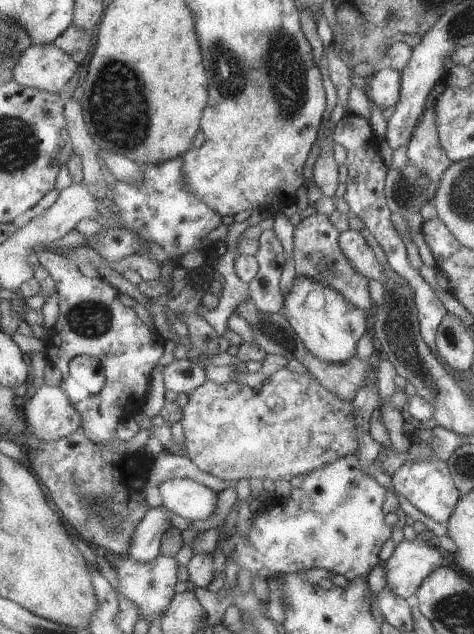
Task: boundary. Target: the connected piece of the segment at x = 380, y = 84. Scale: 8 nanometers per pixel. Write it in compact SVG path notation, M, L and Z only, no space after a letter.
M390 67L373 72L363 84L363 93L370 103L384 109L396 104L400 90L400 72Z

